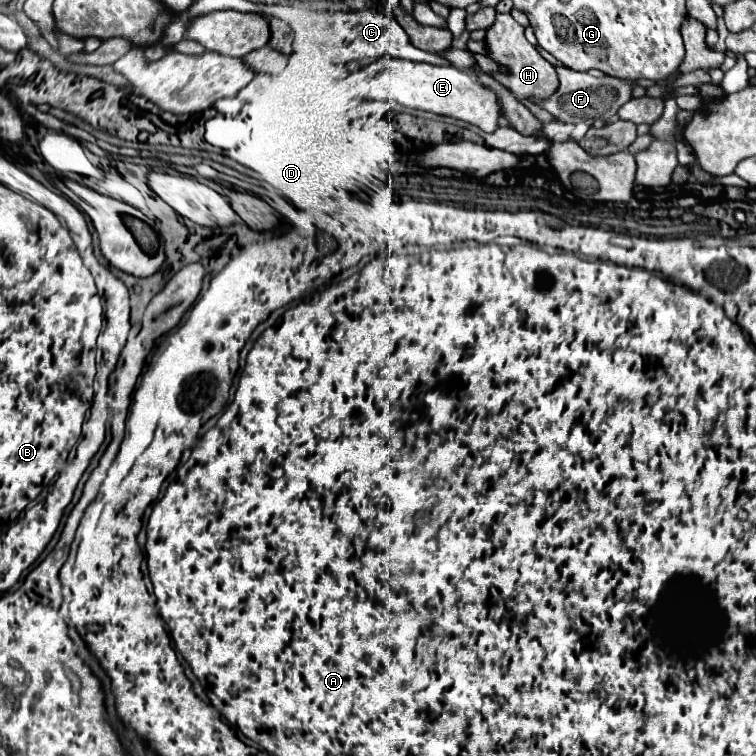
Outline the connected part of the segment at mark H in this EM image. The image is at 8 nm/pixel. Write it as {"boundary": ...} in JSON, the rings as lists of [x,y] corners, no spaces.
{"boundary":[[[508,13],[496,15],[494,25],[486,33],[486,43],[488,43],[488,49],[490,49],[490,59],[508,67],[508,75],[494,73],[494,79],[498,79],[504,87],[508,87],[518,99],[550,97],[556,91],[558,77],[556,77],[552,63],[542,59],[540,53],[528,43],[528,39],[524,37],[524,27],[520,23],[516,23],[512,15],[508,15]]]}

